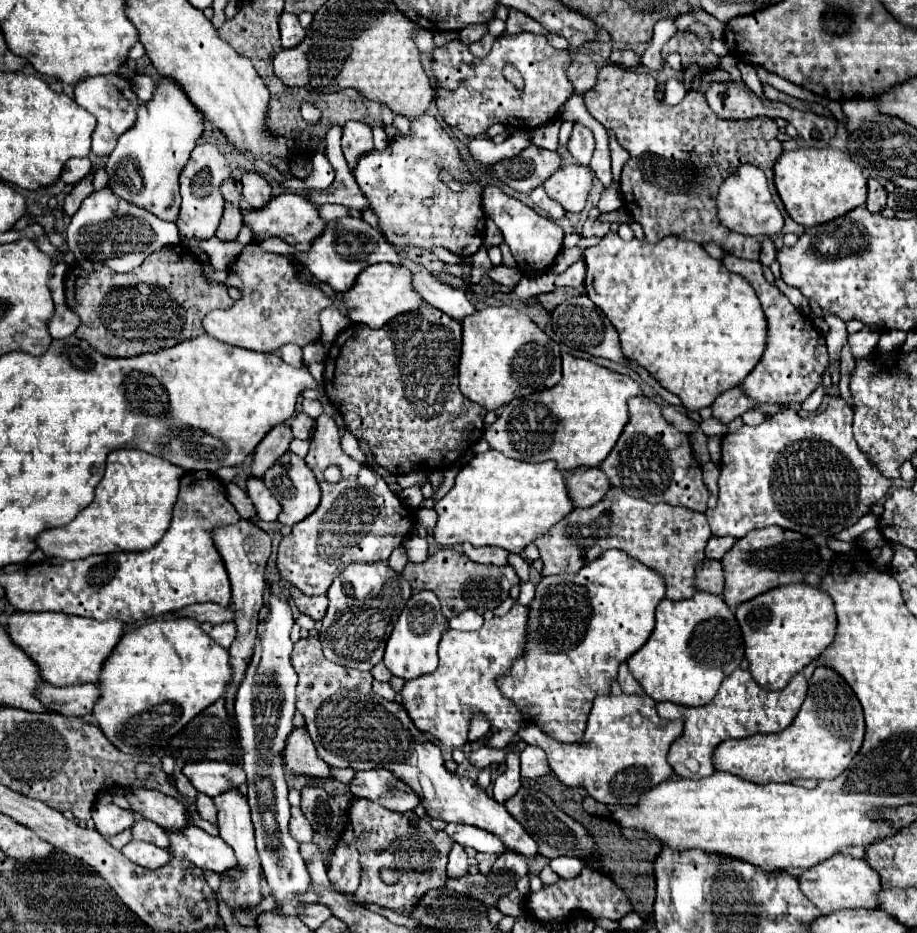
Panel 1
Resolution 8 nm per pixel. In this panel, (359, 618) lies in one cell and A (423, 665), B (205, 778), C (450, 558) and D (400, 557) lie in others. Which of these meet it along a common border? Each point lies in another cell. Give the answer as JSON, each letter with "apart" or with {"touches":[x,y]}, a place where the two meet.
{"A":{"touches":[394,626]},"B":"apart","C":{"touches":[407,582]},"D":{"touches":[392,568]}}

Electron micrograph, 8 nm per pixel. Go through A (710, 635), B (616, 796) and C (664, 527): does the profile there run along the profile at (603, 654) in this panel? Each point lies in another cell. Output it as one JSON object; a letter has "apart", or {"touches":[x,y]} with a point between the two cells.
{"A":{"touches":[651,631]},"B":{"touches":[583,733]},"C":{"touches":[623,552]}}

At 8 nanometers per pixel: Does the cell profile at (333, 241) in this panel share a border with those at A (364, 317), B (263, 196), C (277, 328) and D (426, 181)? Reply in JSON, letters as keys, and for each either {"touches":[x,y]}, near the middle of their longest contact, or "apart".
{"A":{"touches":[364,268]},"B":"apart","C":{"touches":[274,252]},"D":{"touches":[389,242]}}

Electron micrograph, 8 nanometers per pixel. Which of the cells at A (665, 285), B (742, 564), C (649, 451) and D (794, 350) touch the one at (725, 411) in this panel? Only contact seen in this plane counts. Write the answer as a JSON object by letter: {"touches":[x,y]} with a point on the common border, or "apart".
{"A":{"touches":[724,392]},"B":"apart","C":"apart","D":{"touches":[749,395]}}

